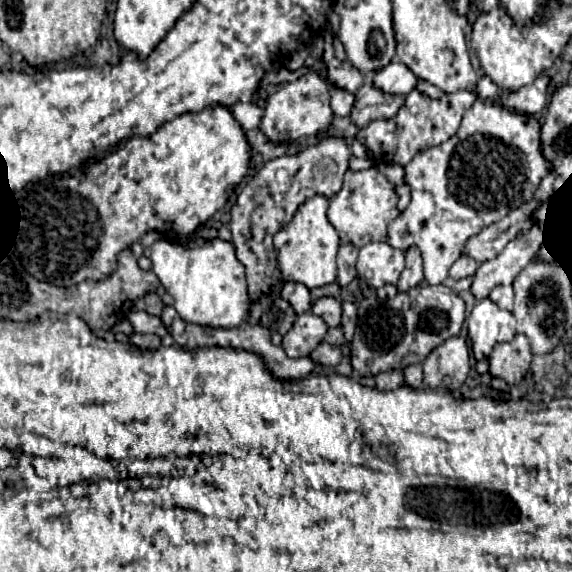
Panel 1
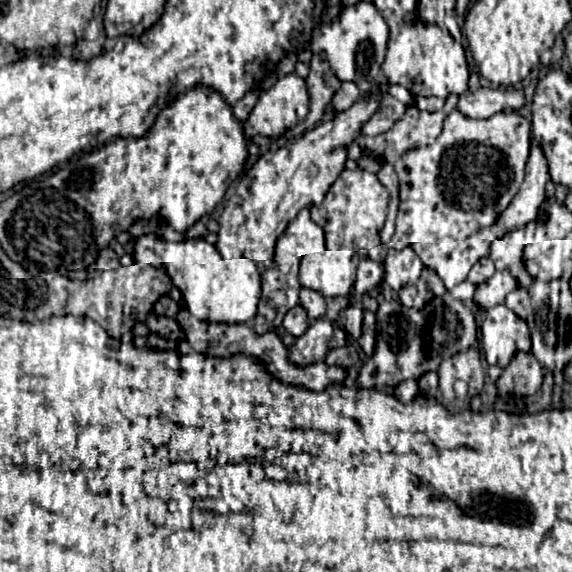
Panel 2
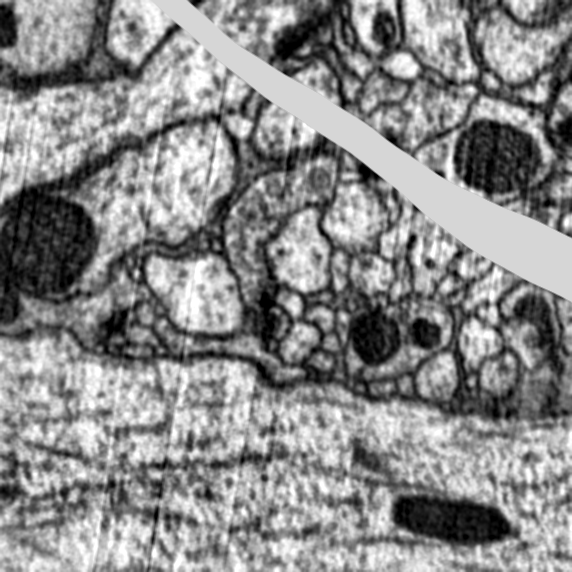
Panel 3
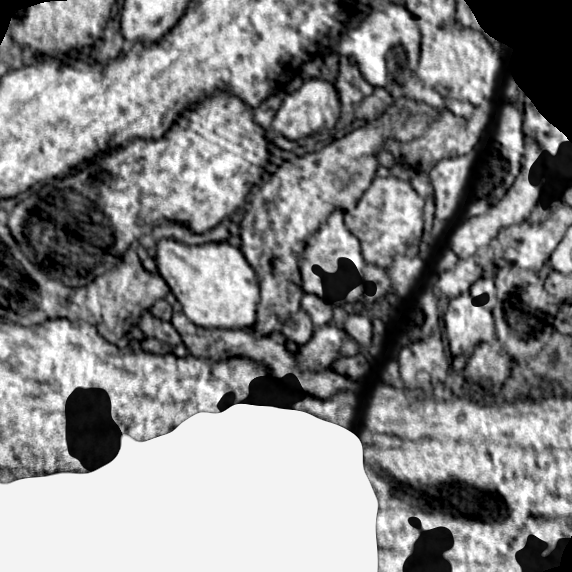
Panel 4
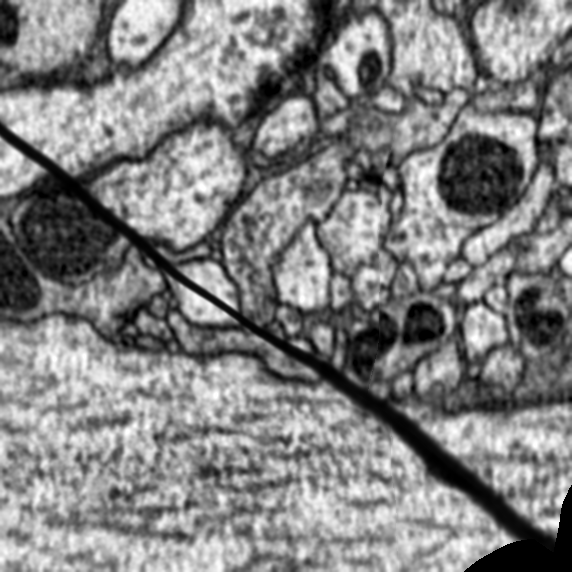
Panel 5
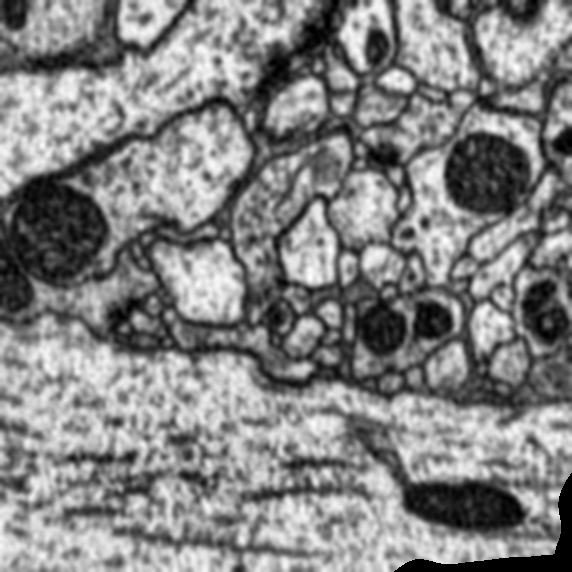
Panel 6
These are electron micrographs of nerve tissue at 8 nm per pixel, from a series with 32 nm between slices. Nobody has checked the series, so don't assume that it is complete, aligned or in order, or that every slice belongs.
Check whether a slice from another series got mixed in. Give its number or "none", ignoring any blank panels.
none

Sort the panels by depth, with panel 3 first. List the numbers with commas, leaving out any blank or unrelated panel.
3, 1, 6, 5, 4, 2

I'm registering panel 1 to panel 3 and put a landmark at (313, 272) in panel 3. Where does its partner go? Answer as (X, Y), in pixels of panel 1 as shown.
(319, 263)

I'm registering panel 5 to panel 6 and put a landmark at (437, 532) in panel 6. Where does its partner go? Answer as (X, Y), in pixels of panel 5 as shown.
(457, 498)

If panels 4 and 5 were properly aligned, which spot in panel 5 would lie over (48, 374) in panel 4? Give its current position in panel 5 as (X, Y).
(43, 370)

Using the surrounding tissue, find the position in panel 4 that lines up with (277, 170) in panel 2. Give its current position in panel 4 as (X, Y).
(304, 174)

